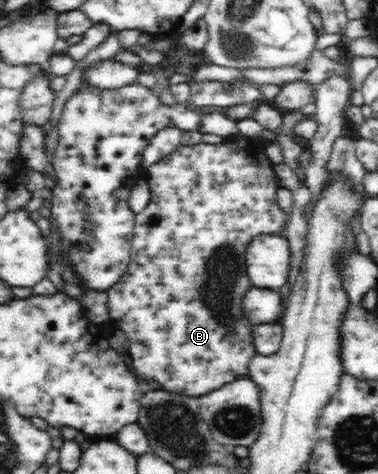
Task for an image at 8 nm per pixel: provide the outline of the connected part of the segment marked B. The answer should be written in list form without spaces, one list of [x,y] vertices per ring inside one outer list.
[[[224,137],[222,143],[180,144],[172,153],[163,157],[160,161],[145,165],[144,177],[149,183],[151,200],[145,209],[135,215],[130,263],[124,276],[107,292],[107,297],[110,322],[114,323],[128,338],[128,351],[126,353],[130,357],[131,372],[140,379],[146,379],[147,382],[158,381],[162,390],[198,397],[231,381],[239,380],[240,377],[249,377],[248,365],[258,354],[252,336],[252,329],[255,325],[250,322],[243,307],[243,300],[254,288],[246,269],[247,251],[256,236],[282,234],[285,226],[289,224],[289,215],[279,202],[278,176],[276,176],[273,163],[266,154],[264,142],[264,140],[252,138],[249,141],[243,141],[241,144],[239,137],[235,139]]]

